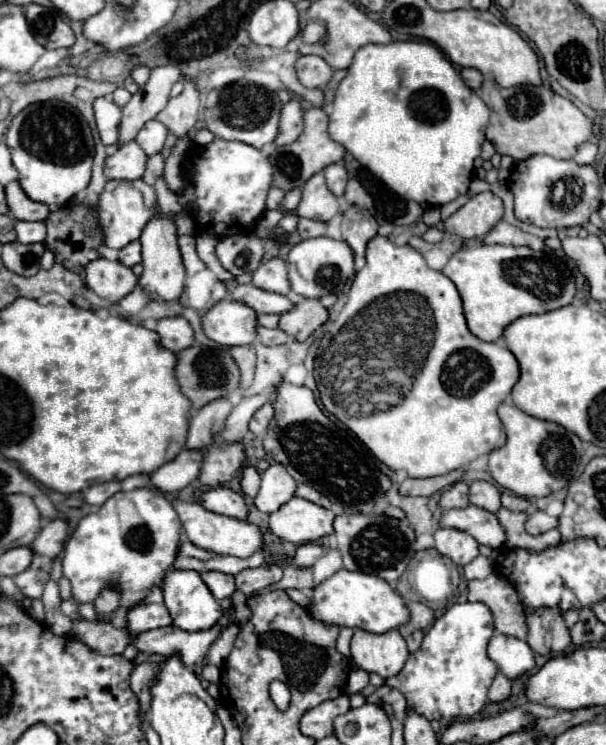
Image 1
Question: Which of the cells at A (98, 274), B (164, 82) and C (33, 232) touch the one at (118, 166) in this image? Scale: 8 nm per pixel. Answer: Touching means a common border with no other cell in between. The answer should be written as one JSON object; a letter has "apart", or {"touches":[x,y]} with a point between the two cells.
{"A":"apart","B":{"touches":[123,144]},"C":"apart"}

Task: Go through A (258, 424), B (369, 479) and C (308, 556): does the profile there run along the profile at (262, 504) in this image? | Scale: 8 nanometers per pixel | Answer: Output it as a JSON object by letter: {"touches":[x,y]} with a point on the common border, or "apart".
{"A":"apart","B":{"touches":[287,471]},"C":"apart"}

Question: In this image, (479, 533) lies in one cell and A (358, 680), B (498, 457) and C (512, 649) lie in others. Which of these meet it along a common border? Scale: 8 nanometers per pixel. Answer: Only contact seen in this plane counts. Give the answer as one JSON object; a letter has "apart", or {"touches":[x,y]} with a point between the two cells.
{"A":"apart","B":"apart","C":"apart"}

